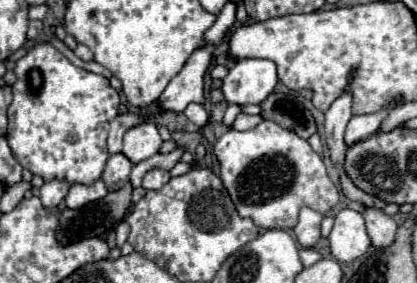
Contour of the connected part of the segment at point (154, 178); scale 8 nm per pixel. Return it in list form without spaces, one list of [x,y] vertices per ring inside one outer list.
[[[154,169],[154,171],[150,171],[150,173],[144,177],[142,187],[144,187],[146,191],[158,191],[158,189],[162,189],[168,181],[170,181],[170,173],[168,173],[168,171],[164,171],[164,169]]]

